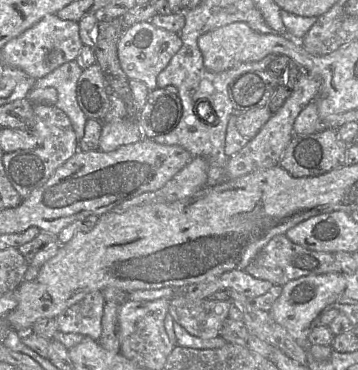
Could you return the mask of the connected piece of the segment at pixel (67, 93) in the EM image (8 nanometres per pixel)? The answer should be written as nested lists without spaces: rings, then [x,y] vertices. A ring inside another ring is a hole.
[[[73,60],[67,62],[43,78],[35,81],[33,88],[53,87],[57,90],[55,106],[64,111],[69,117],[77,141],[83,138],[87,117],[77,101],[77,82],[83,69]]]

